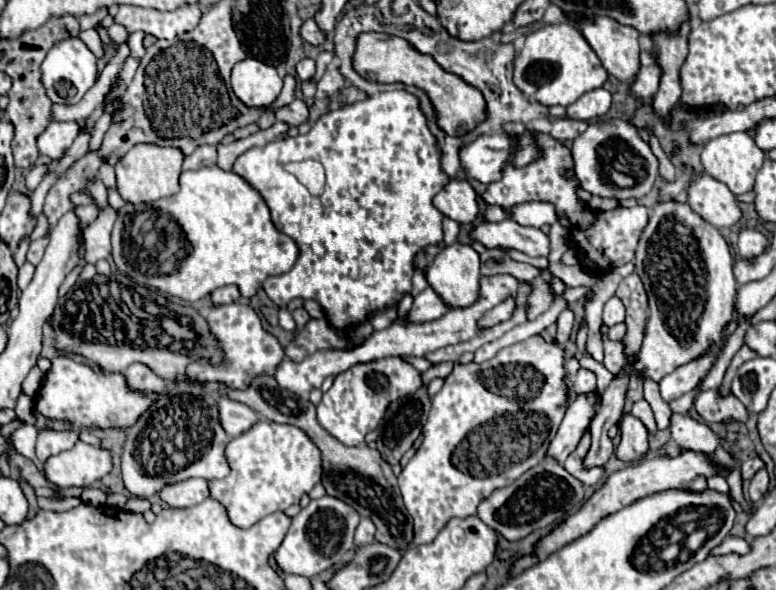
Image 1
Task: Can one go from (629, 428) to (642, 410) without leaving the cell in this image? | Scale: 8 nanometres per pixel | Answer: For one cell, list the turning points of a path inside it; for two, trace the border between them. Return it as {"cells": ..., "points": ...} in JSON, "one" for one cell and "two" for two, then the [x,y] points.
{"cells":"two","points":[[632,412],[634,417],[638,417],[648,428],[649,434]]}

